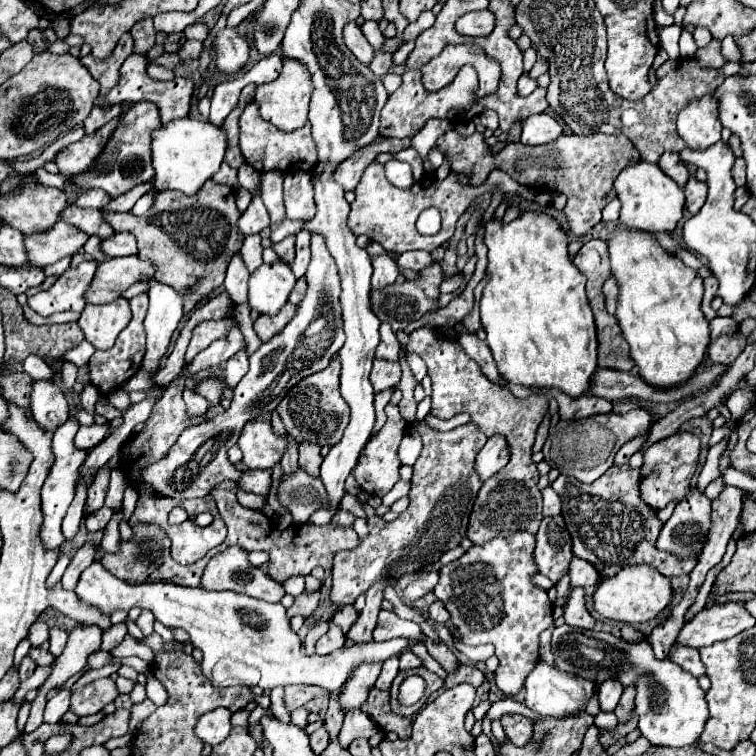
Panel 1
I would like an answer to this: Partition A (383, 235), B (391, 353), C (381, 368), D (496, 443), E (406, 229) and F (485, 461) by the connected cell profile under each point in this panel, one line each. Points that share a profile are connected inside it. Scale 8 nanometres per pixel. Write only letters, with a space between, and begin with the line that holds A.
A E
B
C
D F

